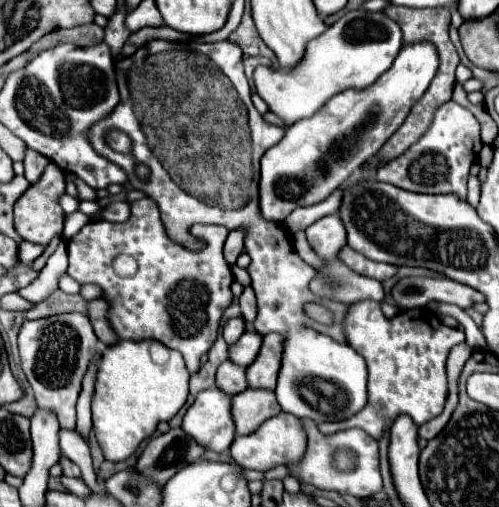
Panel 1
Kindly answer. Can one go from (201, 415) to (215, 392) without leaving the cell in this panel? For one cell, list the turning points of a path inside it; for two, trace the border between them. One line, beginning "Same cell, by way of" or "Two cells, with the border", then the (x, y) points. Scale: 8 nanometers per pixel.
Same cell, by way of (210, 404)

